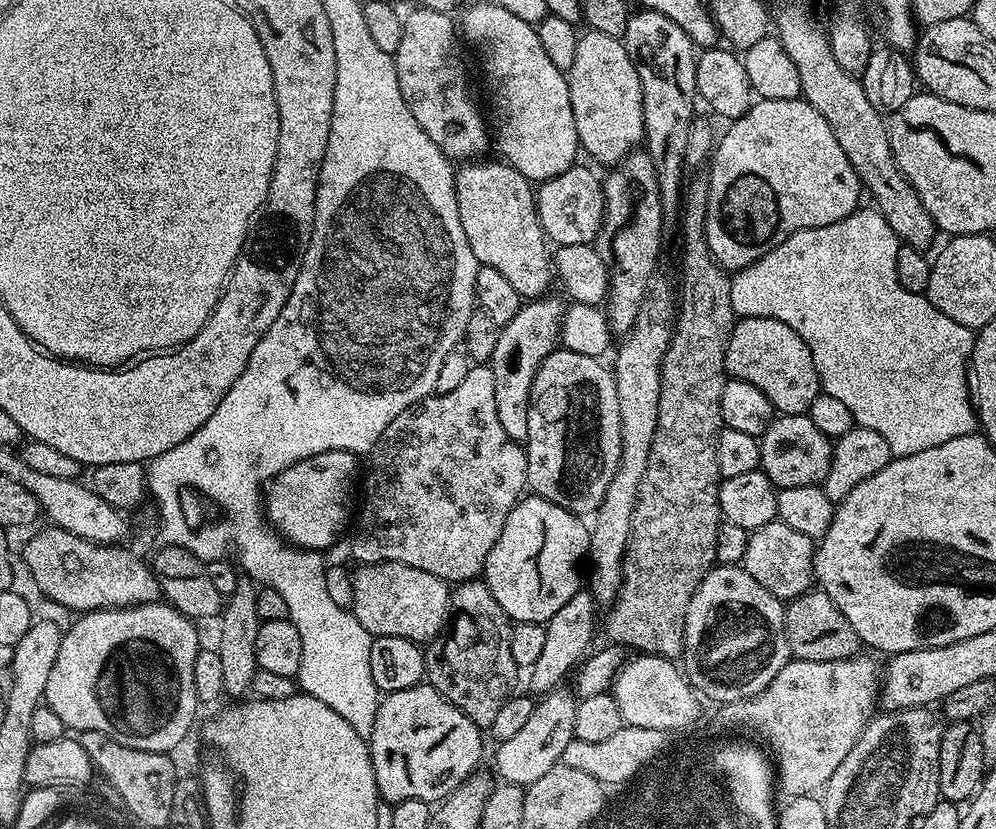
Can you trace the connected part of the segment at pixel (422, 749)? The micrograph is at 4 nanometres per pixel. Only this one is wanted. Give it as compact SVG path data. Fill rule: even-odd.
M427 682L387 693L376 711L370 737L381 801L395 806L410 798L444 800L481 767L484 740L480 736L480 727Z

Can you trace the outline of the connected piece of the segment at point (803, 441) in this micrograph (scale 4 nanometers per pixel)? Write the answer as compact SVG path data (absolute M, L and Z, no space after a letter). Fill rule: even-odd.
M807 414L802 416L777 415L764 435L759 437L760 468L775 484L777 489L790 486L823 485L826 474L830 474L833 441L814 422L810 422Z

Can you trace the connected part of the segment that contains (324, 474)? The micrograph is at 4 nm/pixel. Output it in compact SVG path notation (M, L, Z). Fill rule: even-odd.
M326 450L305 460L294 462L266 485L266 519L283 539L297 548L325 550L344 532L354 516L352 491L357 491L357 453Z

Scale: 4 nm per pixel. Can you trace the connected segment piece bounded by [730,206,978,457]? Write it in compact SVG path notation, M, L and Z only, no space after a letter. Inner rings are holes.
M861 206L830 226L803 228L788 233L777 248L762 254L762 258L741 268L730 279L730 306L733 313L740 318L757 316L786 322L786 326L790 326L790 330L797 332L802 342L806 342L820 375L823 394L830 394L833 398L841 400L850 409L852 419L859 427L882 434L883 440L890 446L893 457L922 454L922 450L930 450L930 446L942 446L942 442L950 442L950 438L971 436L978 428L976 412L972 409L972 397L968 395L968 365L974 343L973 329L962 326L962 322L954 322L954 318L942 314L929 302L927 295L906 290L906 286L898 282L896 263L900 247L902 245L899 238L894 234L894 230L890 230L890 222L886 222L881 212L872 206Z

